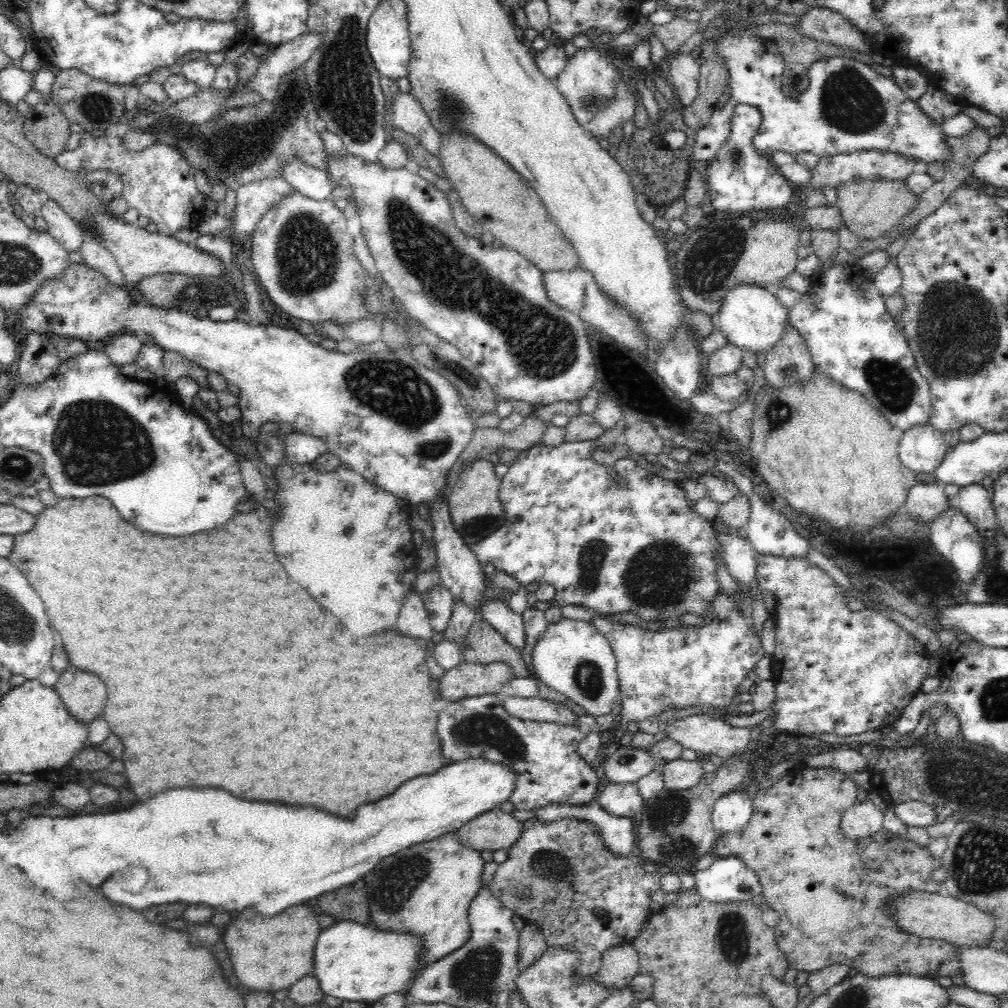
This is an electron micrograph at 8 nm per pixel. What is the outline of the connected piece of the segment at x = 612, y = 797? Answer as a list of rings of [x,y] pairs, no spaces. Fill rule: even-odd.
[[[608,784],[599,795],[597,803],[612,816],[634,818],[643,809],[643,800],[635,784]]]

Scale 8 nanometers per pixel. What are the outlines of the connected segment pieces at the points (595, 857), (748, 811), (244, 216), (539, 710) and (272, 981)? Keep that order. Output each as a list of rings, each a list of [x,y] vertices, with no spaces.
[[[534,817],[521,822],[522,830],[513,845],[506,849],[506,860],[498,865],[488,889],[508,910],[542,929],[547,946],[576,948],[581,953],[579,974],[596,976],[601,957],[611,947],[630,944],[641,931],[651,912],[650,897],[660,889],[661,874],[642,869],[644,858],[638,853],[624,858],[614,856],[587,822],[572,818],[542,824]]]
[[[736,791],[716,801],[711,814],[712,828],[717,838],[735,835],[748,826],[753,812],[753,800],[746,791]]]
[[[280,177],[240,186],[236,192],[237,203],[228,236],[239,246],[246,236],[251,236],[258,219],[270,205],[276,205],[276,201],[296,190],[293,190],[291,182]]]
[[[513,696],[501,697],[501,705],[510,716],[529,721],[558,721],[560,723],[573,723],[577,715],[572,713],[566,705],[554,703],[547,699],[522,698]]]
[[[294,905],[273,917],[246,908],[236,916],[238,918],[226,926],[222,942],[226,950],[230,950],[232,972],[242,986],[268,992],[286,990],[312,970],[312,948],[320,930],[310,908]]]

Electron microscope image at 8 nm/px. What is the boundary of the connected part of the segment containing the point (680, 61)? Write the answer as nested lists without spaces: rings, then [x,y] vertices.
[[[674,54],[677,58],[672,62],[670,68],[671,86],[675,89],[677,102],[682,108],[692,104],[698,96],[700,66],[691,58],[690,54]]]

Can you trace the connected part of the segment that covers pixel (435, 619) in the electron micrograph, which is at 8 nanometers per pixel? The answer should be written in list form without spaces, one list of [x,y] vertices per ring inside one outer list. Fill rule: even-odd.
[[[440,584],[432,588],[426,595],[420,595],[426,605],[428,618],[435,632],[444,632],[450,624],[452,612],[454,612],[454,600],[452,594]]]

